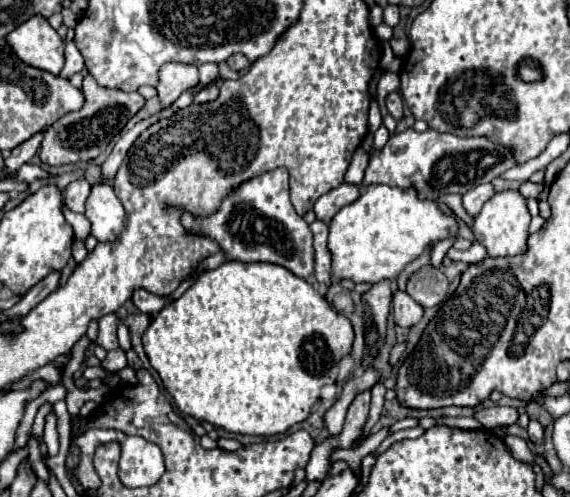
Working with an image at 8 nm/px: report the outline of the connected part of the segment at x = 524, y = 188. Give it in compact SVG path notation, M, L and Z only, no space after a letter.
M529 180L524 182L520 187L519 187L519 192L521 192L521 195L525 196L525 198L535 198L538 199L539 195L542 191L545 189L549 188L549 185L546 184L544 181L535 184L530 182Z

